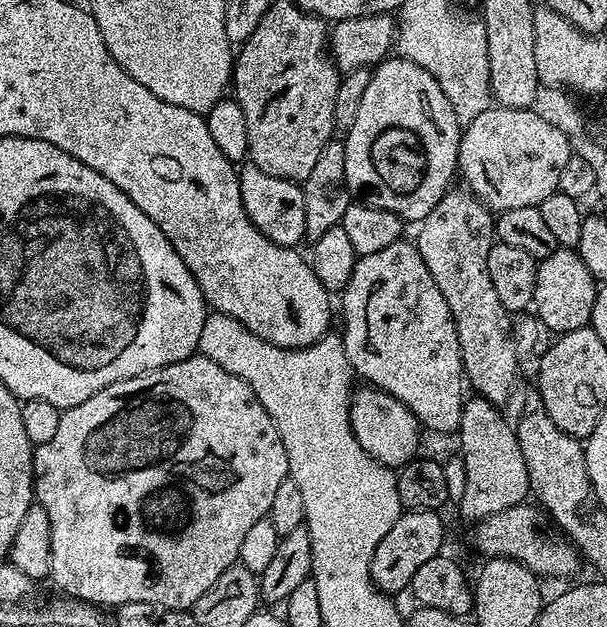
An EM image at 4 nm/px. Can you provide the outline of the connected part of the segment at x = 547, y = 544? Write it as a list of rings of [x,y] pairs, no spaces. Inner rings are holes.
[[[521,504],[501,514],[479,519],[475,523],[476,531],[472,534],[472,542],[476,545],[477,552],[484,554],[485,559],[513,558],[544,580],[570,577],[582,566],[581,555],[567,537],[555,538],[552,534],[544,534],[540,527],[541,511],[535,505],[528,505]]]

